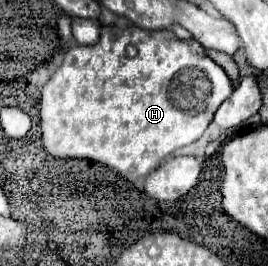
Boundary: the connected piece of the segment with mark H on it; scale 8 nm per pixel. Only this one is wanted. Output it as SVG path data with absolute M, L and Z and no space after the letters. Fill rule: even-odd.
M132 26L130 28L130 34L120 34L116 36L114 30L104 30L102 36L100 36L100 42L94 44L94 46L76 46L76 48L70 48L60 64L60 68L54 72L54 76L48 80L48 84L44 86L42 90L42 98L40 98L40 130L42 130L42 146L46 148L48 154L52 154L54 158L88 158L92 162L100 162L116 172L120 172L126 180L138 180L142 176L148 176L152 170L158 168L160 160L166 158L168 154L172 154L174 150L182 148L182 146L188 146L192 144L194 140L198 140L204 130L208 128L214 112L218 110L218 106L232 94L232 88L230 88L230 80L226 76L226 72L214 62L208 58L206 50L202 48L200 42L196 40L180 40L174 36L172 30L142 30L138 26ZM128 44L134 44L138 48L138 54L134 58L128 58L126 56L126 46Z

